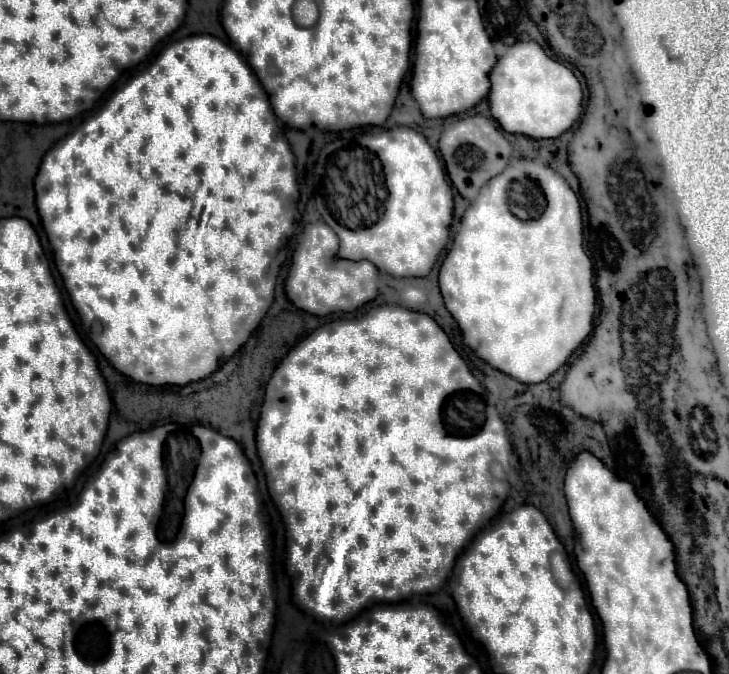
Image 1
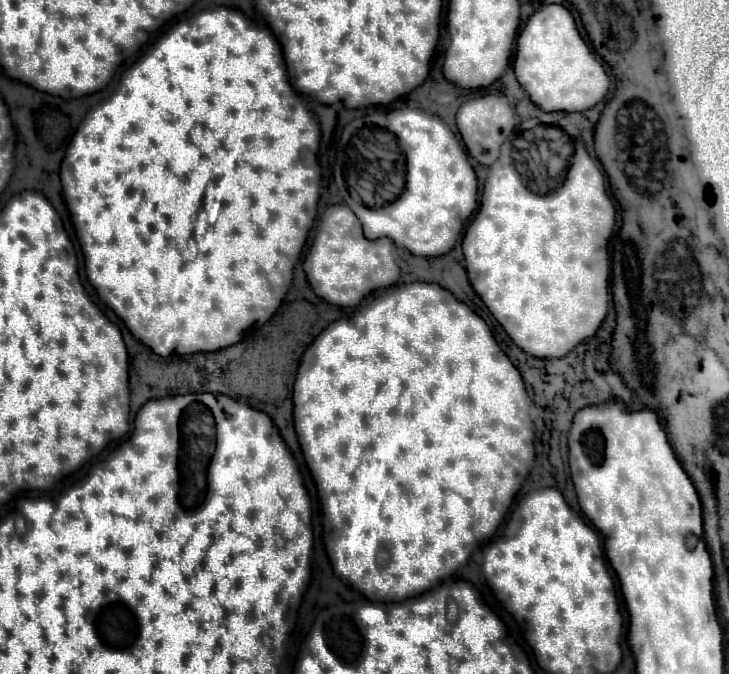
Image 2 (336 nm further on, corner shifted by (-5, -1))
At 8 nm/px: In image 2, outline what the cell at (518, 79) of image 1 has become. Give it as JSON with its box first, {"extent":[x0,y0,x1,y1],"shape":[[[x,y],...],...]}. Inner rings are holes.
{"extent":[513,5,609,113],"shape":[[[545,5],[529,17],[517,39],[513,69],[521,89],[547,113],[583,113],[601,103],[609,89],[609,77],[601,61],[579,37],[573,15],[561,5]]]}

